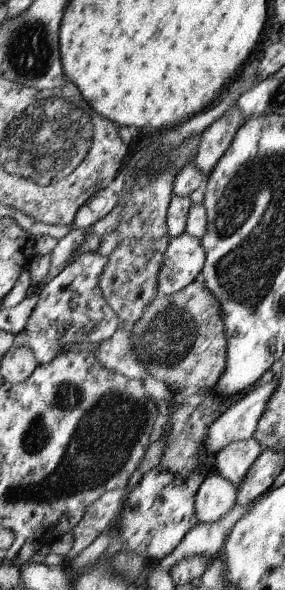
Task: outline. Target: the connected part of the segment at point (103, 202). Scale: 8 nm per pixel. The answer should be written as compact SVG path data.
M104 189L92 196L84 207L76 212L74 226L84 231L91 228L99 220L102 220L117 204L117 194L111 189Z

